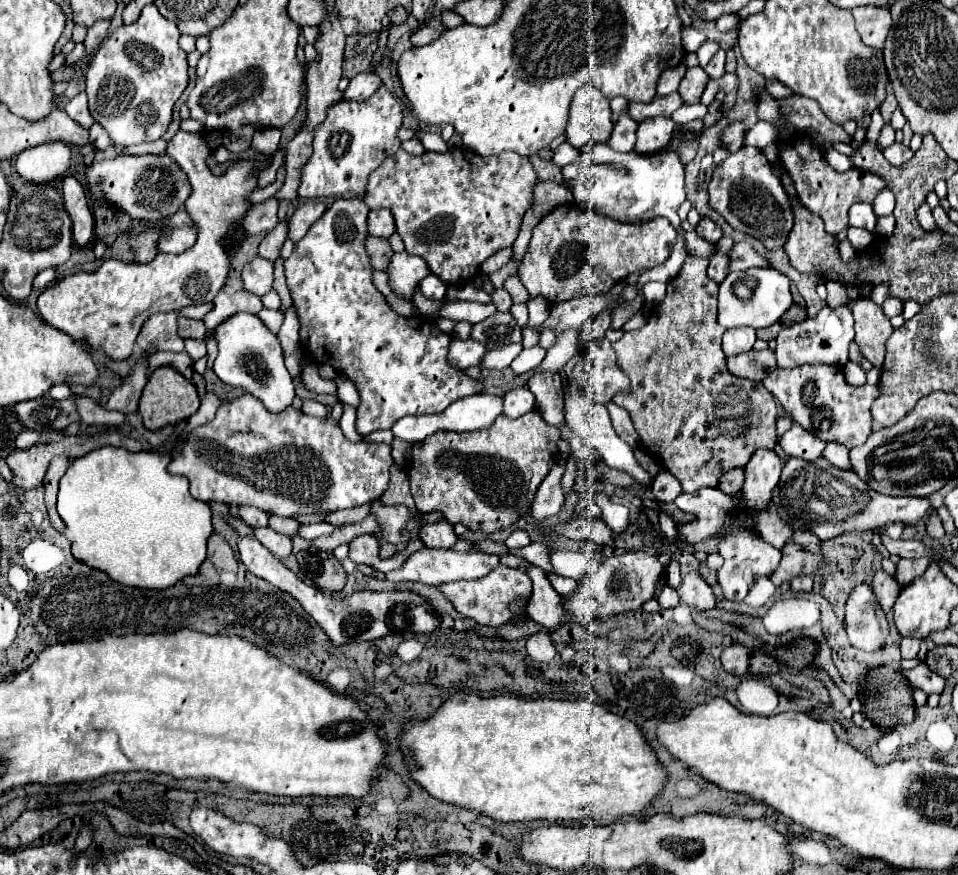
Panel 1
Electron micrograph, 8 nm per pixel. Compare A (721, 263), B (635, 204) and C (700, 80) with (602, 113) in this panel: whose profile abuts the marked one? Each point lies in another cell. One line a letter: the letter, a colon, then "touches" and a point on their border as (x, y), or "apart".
A: apart
B: touches (593, 142)
C: apart

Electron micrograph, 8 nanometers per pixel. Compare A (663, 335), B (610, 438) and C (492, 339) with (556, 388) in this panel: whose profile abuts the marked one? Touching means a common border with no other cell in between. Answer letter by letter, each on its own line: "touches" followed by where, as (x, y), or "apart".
A: apart
B: touches (563, 396)
C: apart

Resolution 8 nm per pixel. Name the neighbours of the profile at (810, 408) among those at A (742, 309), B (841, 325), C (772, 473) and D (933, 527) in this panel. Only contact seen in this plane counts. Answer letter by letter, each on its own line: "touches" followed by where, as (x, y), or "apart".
A: apart
B: touches (810, 363)
C: apart
D: apart

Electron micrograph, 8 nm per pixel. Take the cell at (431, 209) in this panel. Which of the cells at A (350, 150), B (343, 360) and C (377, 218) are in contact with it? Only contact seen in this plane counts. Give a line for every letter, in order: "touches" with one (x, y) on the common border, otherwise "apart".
A: touches (376, 169)
B: touches (366, 203)
C: touches (391, 215)

